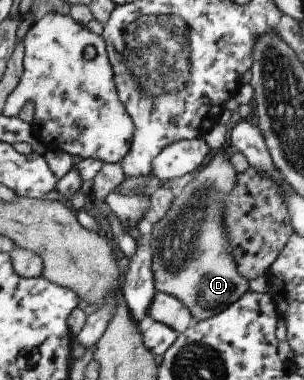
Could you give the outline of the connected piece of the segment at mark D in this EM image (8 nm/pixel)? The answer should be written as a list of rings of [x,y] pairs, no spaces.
[[[224,151],[214,152],[204,166],[194,173],[193,180],[177,193],[170,211],[154,221],[152,230],[153,264],[155,286],[158,291],[173,295],[185,303],[194,314],[196,322],[218,315],[250,292],[249,279],[239,270],[231,237],[225,226],[227,199],[239,183],[239,172],[230,163]]]

